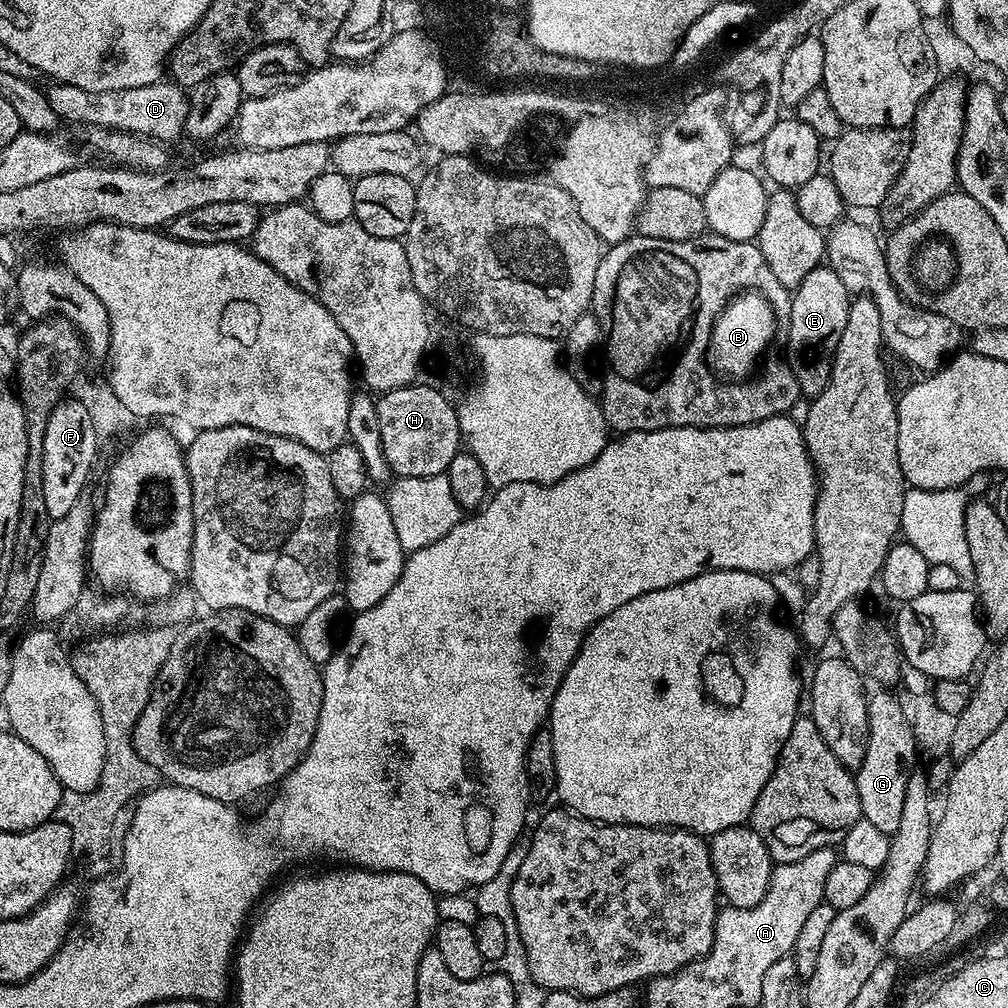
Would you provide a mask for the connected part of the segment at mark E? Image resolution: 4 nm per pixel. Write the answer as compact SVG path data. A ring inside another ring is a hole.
M831 266L810 270L800 285L791 293L792 305L786 321L788 327L788 353L786 359L800 387L801 397L818 395L832 373L832 353L846 328L846 314L852 300L848 288Z

